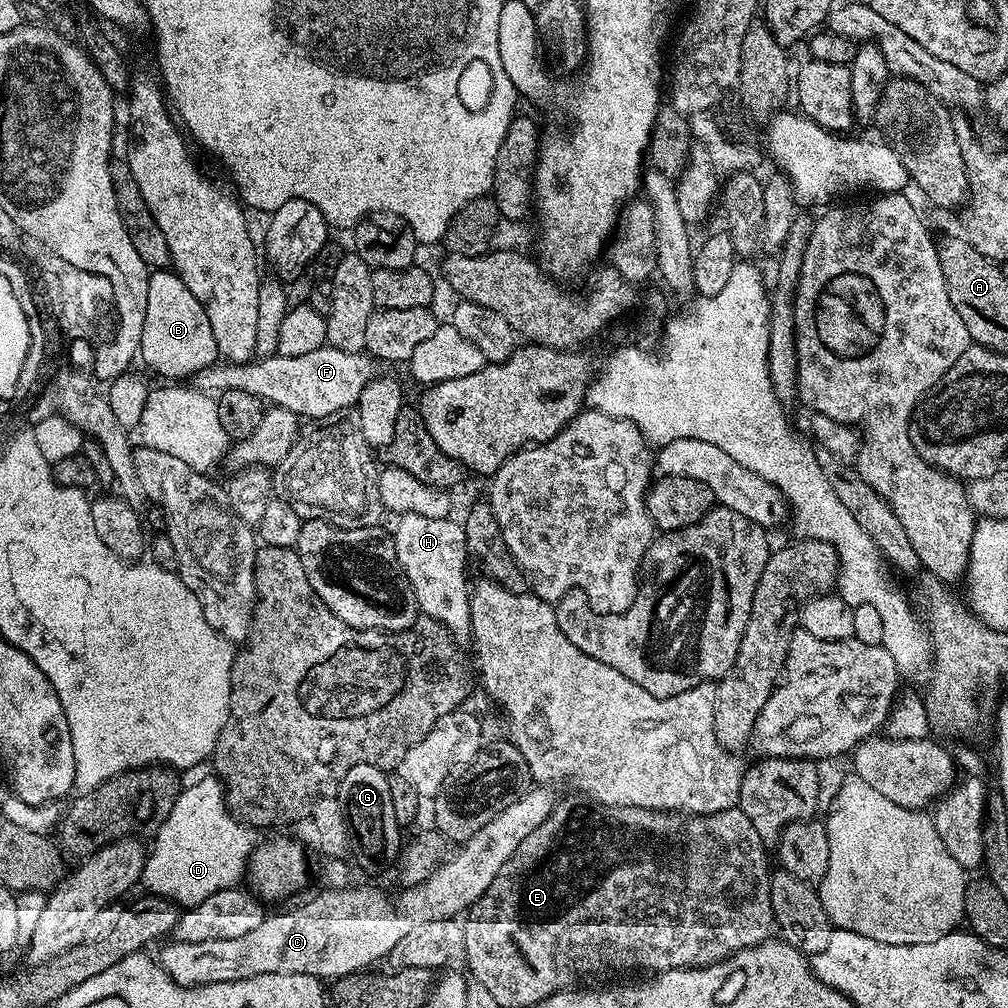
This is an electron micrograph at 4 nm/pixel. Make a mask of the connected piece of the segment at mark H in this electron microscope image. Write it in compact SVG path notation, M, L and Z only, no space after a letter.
M403 513L396 524L396 532L391 533L394 542L394 550L398 554L398 562L414 590L416 605L425 616L432 616L457 641L467 641L472 635L472 615L470 614L470 580L468 584L468 564L470 565L470 553L464 525L456 518L422 518L422 514Z

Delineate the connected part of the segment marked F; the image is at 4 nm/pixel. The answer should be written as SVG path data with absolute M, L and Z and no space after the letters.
M325 346L310 350L310 354L262 356L247 364L217 362L194 376L194 387L205 394L246 390L246 394L259 396L269 405L290 410L301 418L309 416L312 422L320 422L355 405L362 390L374 377L371 363L373 361L367 355L359 352Z

